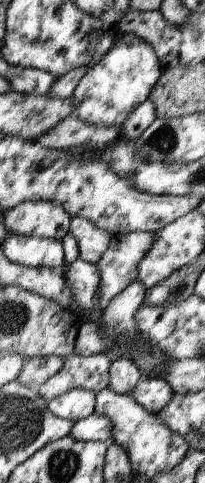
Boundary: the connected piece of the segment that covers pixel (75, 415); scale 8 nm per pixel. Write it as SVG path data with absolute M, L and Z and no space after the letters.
M74 388L46 405L56 417L77 422L95 412L95 395L93 391Z

